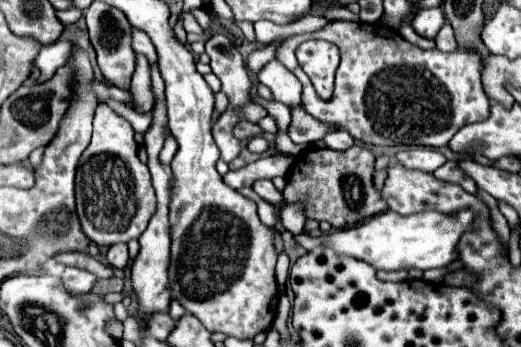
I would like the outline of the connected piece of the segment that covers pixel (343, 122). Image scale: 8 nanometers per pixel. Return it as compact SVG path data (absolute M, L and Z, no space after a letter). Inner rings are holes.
M329 21L315 33L283 39L283 43L277 47L275 59L289 67L289 71L301 81L301 105L309 115L325 123L337 123L337 127L363 143L383 147L443 147L463 125L489 117L489 99L481 87L481 63L477 63L477 51L465 51L463 47L457 47L451 53L443 53L439 49L423 51L407 43L389 27L361 21ZM311 37L329 39L341 51L341 63L335 73L335 93L329 101L319 99L295 56L295 49Z

